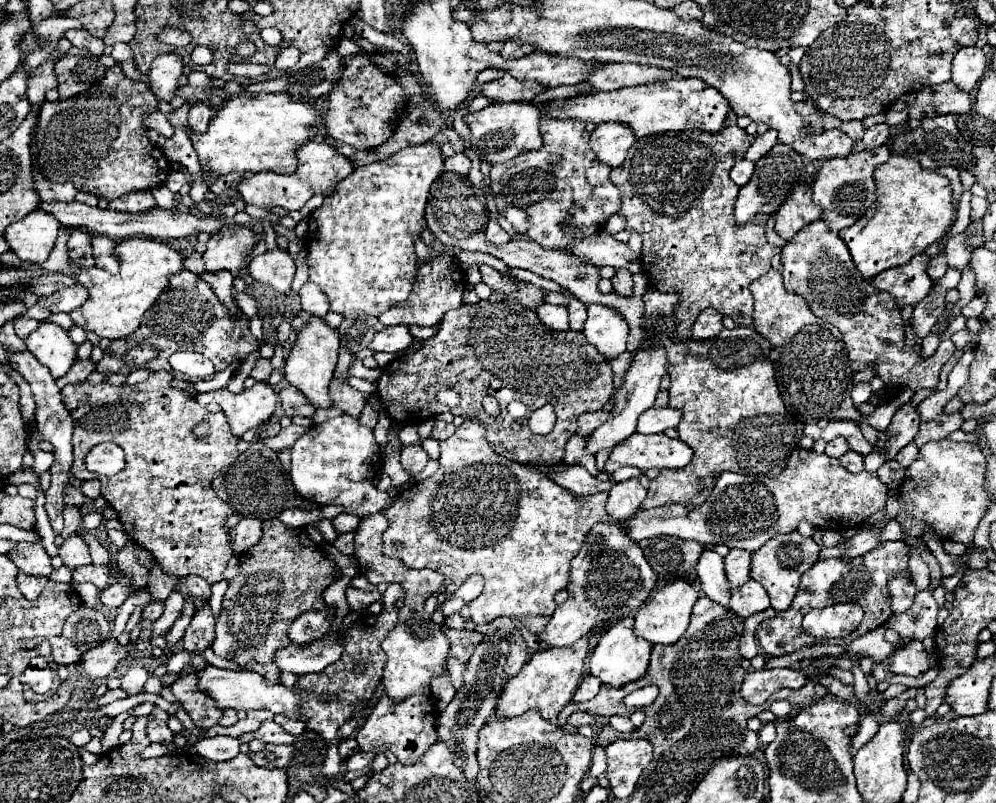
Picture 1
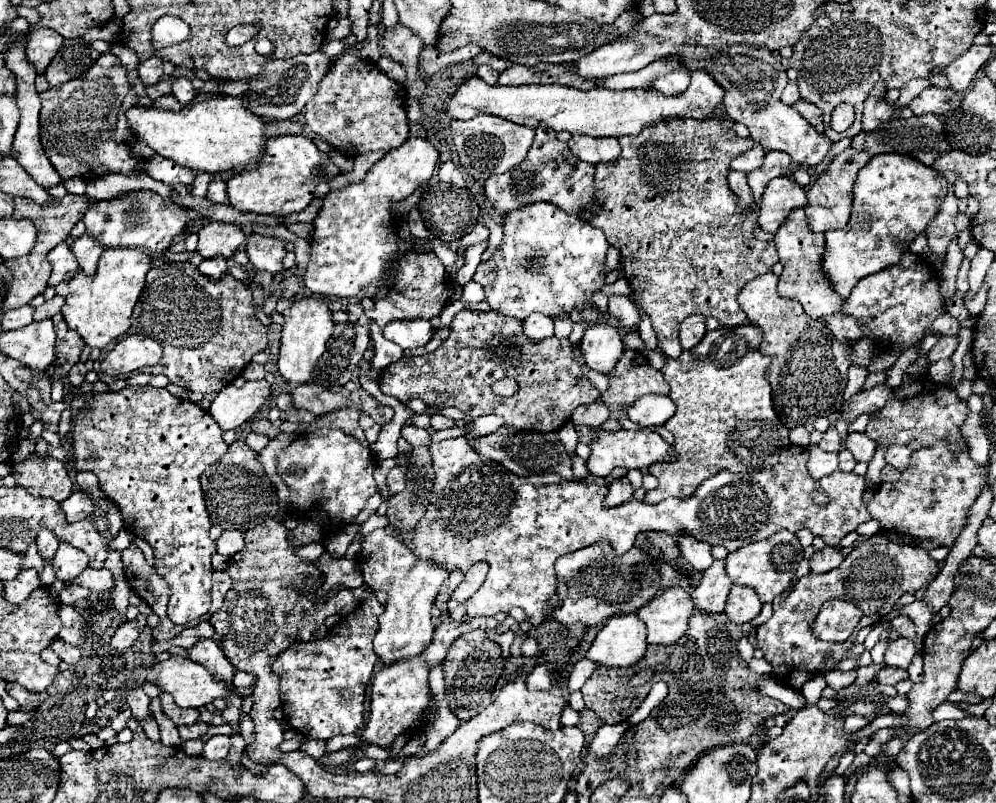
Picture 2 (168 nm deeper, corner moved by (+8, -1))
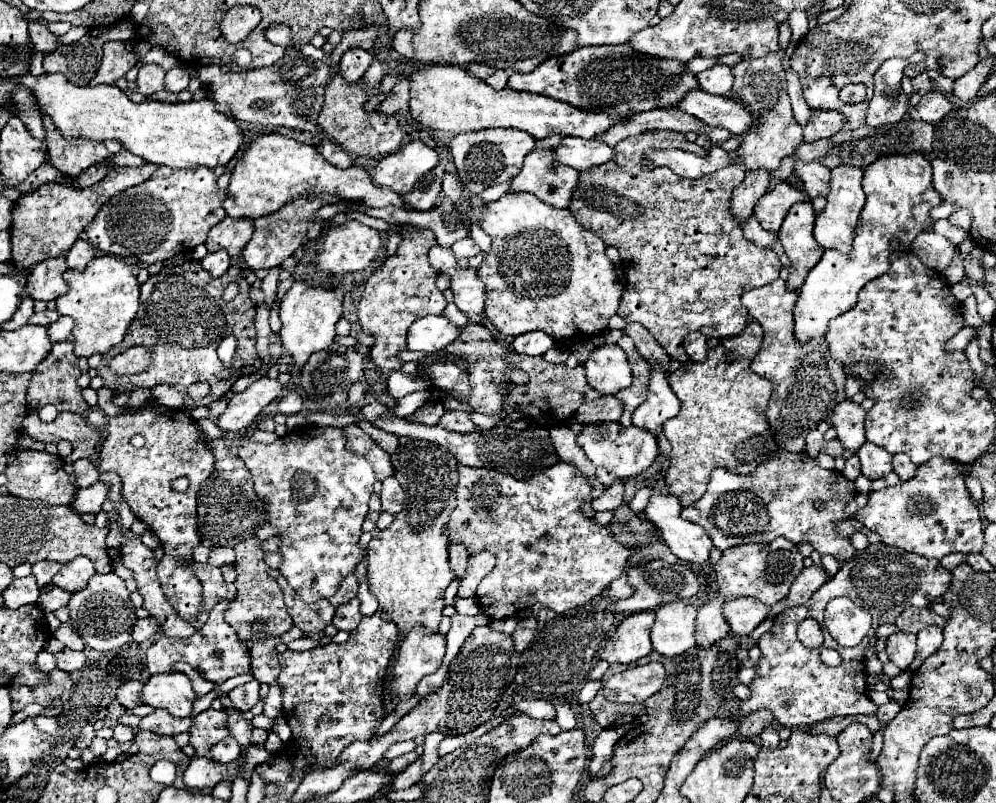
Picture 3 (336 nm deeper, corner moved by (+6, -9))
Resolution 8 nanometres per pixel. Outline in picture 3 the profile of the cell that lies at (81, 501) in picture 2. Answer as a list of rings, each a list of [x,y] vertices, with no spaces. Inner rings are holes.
[[[94,482],[92,486],[88,488],[80,488],[78,490],[78,498],[74,500],[72,504],[72,510],[78,512],[78,514],[84,514],[84,512],[90,512],[90,514],[98,514],[102,504],[106,502],[106,494],[108,494],[108,484],[104,482]]]

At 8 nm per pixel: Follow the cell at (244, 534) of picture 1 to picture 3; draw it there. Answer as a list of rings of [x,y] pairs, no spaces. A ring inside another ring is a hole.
[[[212,548],[208,556],[208,564],[218,566],[218,568],[226,564],[234,564],[234,550],[232,548]]]

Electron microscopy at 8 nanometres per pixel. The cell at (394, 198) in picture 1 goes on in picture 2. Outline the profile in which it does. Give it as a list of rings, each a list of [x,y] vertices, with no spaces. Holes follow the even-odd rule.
[[[408,138],[400,148],[390,150],[382,162],[376,162],[370,168],[370,174],[362,182],[350,184],[342,190],[332,190],[324,196],[322,208],[318,216],[314,218],[314,234],[312,234],[312,252],[308,270],[304,276],[304,284],[312,294],[332,298],[358,298],[362,302],[364,298],[386,298],[390,292],[390,272],[396,262],[398,254],[398,224],[394,222],[392,204],[406,200],[418,186],[428,182],[438,168],[438,150],[422,138]]]

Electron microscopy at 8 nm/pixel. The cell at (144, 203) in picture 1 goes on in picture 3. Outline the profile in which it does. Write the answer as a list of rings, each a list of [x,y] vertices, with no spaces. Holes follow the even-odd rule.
[[[160,166],[150,180],[132,186],[112,200],[108,200],[86,228],[88,240],[102,252],[114,256],[134,256],[144,264],[164,262],[180,252],[188,252],[198,244],[204,244],[212,226],[224,220],[226,212],[222,200],[226,190],[218,188],[212,168],[168,168]]]

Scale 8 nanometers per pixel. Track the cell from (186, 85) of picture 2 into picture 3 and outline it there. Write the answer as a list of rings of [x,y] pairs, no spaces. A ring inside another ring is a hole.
[[[172,68],[166,72],[166,88],[170,92],[182,92],[184,88],[188,88],[190,82],[190,74],[186,68]]]

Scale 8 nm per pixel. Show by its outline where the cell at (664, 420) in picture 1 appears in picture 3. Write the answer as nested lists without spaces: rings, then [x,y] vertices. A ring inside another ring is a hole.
[[[652,370],[650,374],[652,378],[650,378],[650,388],[648,388],[648,398],[632,414],[632,424],[654,432],[666,420],[678,414],[680,400],[668,386],[668,378],[666,378],[668,374],[664,370]]]

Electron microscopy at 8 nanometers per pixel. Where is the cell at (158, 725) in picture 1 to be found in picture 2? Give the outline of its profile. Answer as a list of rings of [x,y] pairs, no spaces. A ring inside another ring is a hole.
[[[136,688],[128,694],[128,708],[132,710],[132,716],[138,720],[138,722],[144,722],[144,720],[150,720],[154,718],[152,712],[150,712],[150,698],[144,694],[142,688]]]

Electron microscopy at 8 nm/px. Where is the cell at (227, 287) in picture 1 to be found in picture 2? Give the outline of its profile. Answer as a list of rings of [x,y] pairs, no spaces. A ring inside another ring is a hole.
[[[212,258],[212,260],[202,260],[198,270],[202,274],[208,274],[208,278],[220,278],[226,272],[226,260],[224,258]]]

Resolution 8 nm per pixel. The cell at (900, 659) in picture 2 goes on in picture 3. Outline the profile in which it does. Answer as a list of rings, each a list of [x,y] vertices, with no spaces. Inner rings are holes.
[[[896,632],[896,634],[888,636],[886,654],[890,656],[890,660],[896,666],[906,670],[910,666],[910,662],[914,660],[914,654],[916,654],[916,634]]]

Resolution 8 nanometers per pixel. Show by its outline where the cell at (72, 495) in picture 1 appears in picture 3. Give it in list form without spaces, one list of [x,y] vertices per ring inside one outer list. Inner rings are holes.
[[[16,450],[12,458],[8,458],[8,466],[4,470],[8,482],[8,494],[18,496],[18,498],[28,498],[28,500],[42,500],[46,504],[72,504],[74,500],[74,484],[70,482],[68,474],[64,472],[64,462],[60,456],[52,456],[48,452],[38,452],[38,450]]]

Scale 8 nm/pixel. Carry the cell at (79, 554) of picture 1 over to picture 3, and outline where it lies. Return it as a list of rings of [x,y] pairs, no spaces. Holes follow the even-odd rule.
[[[78,556],[72,562],[62,564],[60,572],[54,576],[54,586],[74,594],[78,590],[82,590],[84,586],[88,586],[88,580],[96,574],[94,564],[90,562],[90,558],[86,556]]]

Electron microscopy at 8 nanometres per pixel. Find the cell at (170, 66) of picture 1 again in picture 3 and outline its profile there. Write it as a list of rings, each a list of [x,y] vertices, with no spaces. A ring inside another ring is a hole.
[[[142,64],[138,70],[138,92],[144,96],[152,96],[154,92],[164,88],[164,70],[158,64]]]

